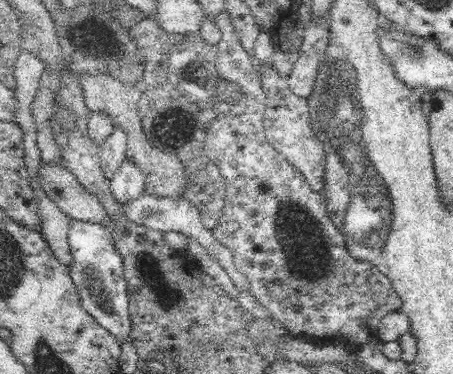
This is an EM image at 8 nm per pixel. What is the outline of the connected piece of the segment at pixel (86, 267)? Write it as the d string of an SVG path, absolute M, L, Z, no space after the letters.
M73 219L69 225L68 242L73 256L69 266L70 276L79 292L80 304L92 315L94 321L107 329L117 339L118 345L121 345L123 341L130 339L132 325L123 259L101 224Z

